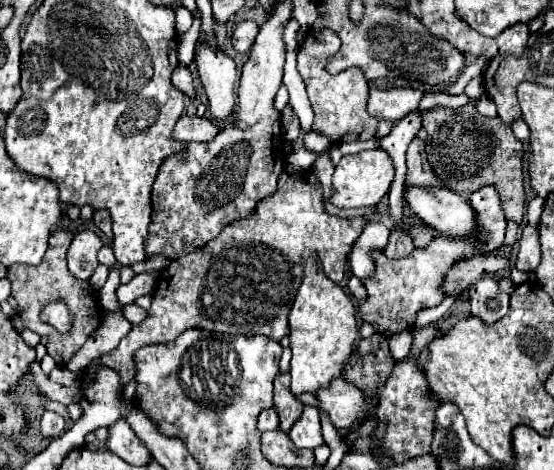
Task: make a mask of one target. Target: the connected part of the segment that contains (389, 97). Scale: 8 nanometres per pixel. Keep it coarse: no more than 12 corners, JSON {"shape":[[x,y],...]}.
{"shape":[[370,88],[368,112],[398,122],[418,110],[424,90]]}

